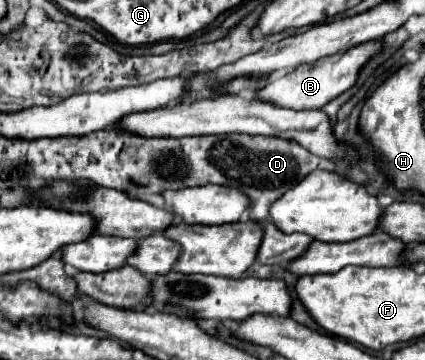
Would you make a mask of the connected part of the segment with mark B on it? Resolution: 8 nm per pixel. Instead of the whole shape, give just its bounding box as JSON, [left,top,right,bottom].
[255,42,379,110]

